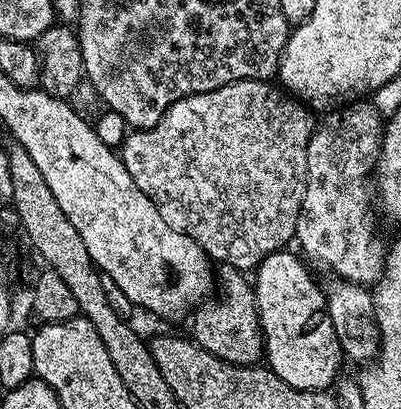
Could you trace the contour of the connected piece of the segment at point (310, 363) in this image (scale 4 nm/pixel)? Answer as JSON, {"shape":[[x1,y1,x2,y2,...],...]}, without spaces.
{"shape":[[288,248,276,250,266,256,254,271,266,365,294,388,328,390,341,373,338,336,330,320,328,301,324,298,321,283,316,283,311,274,300,267,301,259,296,259,290,251]]}

